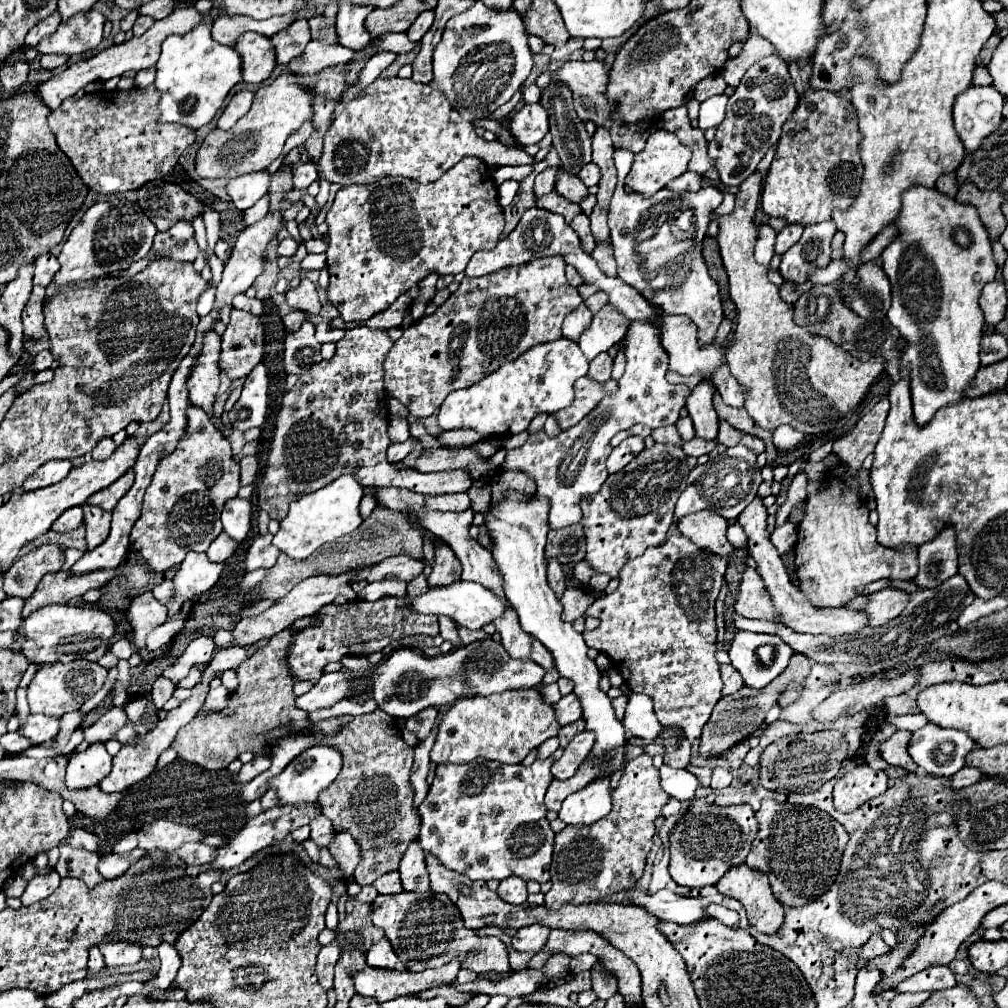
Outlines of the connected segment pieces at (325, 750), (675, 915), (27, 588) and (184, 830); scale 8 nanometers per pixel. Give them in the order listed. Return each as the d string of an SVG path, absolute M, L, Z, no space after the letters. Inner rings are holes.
M314 745L300 753L278 777L270 781L270 789L276 789L280 803L300 803L300 801L316 801L320 791L326 789L342 769L342 755L332 745Z
M630 889L624 893L628 903L644 907L650 915L656 915L664 921L674 921L680 925L698 923L706 915L706 903L700 897L682 897L668 889L662 889L654 895L642 889Z
M42 545L28 555L20 557L6 573L4 573L4 591L10 597L28 599L40 579L46 573L60 571L64 563L64 553L58 545Z
M160 819L152 825L146 825L136 835L138 835L138 847L146 851L152 849L176 851L176 847L182 847L188 841L202 841L206 837L206 833L200 829L186 827L182 823L174 823L168 819Z

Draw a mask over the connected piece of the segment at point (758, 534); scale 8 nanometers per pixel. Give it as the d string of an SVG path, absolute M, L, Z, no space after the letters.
M754 497L754 501L740 513L738 523L744 527L744 533L748 537L750 557L758 563L758 575L766 583L766 589L768 589L768 593L772 597L772 603L774 603L774 607L780 613L780 621L786 623L794 631L812 633L812 635L832 635L832 637L856 633L862 627L866 627L868 625L866 623L868 617L862 611L852 611L852 609L846 609L846 607L838 607L838 609L822 609L822 607L816 607L816 605L812 605L804 597L804 593L796 585L790 583L790 577L786 573L786 567L784 567L784 563L782 563L776 547L770 543L770 537L766 533L766 517L768 517L768 513L766 513L766 507L764 507L762 497Z

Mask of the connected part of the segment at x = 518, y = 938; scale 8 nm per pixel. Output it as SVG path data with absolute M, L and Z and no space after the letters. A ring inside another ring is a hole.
M530 925L524 929L518 929L518 933L512 937L512 945L516 951L540 951L546 945L550 929L544 925Z

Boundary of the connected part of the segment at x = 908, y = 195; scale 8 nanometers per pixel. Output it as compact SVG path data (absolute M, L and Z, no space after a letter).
M910 187L904 191L904 207L894 221L900 227L900 235L882 253L882 269L892 283L892 307L888 321L900 331L906 347L900 351L902 369L900 375L910 379L910 395L914 419L918 425L926 425L934 413L964 397L964 389L980 369L980 339L984 327L984 315L978 305L980 293L986 283L996 277L996 261L992 257L992 245L978 213L972 205L962 205L956 199L942 195L928 187Z

